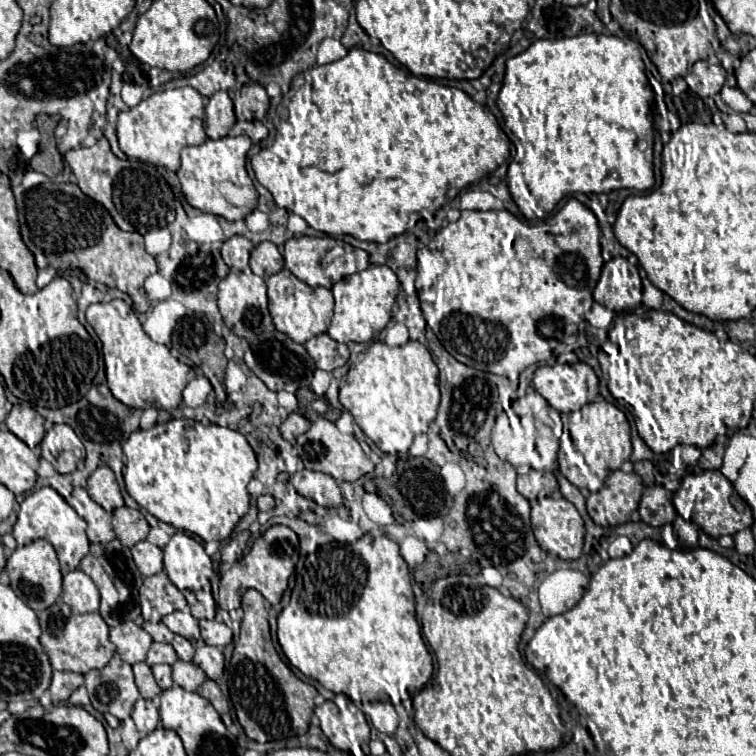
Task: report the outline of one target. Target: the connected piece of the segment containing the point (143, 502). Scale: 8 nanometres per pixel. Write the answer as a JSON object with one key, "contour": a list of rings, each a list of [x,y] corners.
{"contour":[[[172,419],[162,425],[154,425],[152,429],[138,429],[124,443],[126,455],[126,471],[124,485],[130,497],[156,519],[174,525],[176,529],[184,529],[202,537],[204,541],[224,541],[234,531],[240,517],[250,507],[250,495],[246,485],[254,477],[258,467],[256,455],[248,445],[246,437],[238,431],[220,425],[202,425],[198,421],[188,419],[188,433],[184,429],[182,419]]]}

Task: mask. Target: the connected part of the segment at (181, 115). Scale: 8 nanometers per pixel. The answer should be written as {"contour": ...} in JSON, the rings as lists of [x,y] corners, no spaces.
{"contour":[[[192,87],[158,91],[134,109],[120,113],[116,129],[120,149],[128,157],[176,171],[180,167],[180,151],[188,145],[202,145],[208,139],[204,133],[204,97]]]}

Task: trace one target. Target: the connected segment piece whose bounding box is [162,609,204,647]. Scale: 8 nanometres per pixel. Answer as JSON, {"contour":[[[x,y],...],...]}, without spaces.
{"contour":[[[188,609],[184,611],[176,611],[176,613],[170,613],[162,619],[162,623],[176,635],[182,635],[186,637],[194,647],[200,647],[204,645],[202,637],[200,637],[200,629],[198,629],[198,621],[190,615]]]}

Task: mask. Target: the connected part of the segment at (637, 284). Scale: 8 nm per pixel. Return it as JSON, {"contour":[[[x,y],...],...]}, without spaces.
{"contour":[[[614,257],[602,267],[602,275],[598,279],[598,285],[594,289],[594,301],[616,311],[632,311],[642,303],[642,279],[636,266],[632,266],[624,257]]]}

